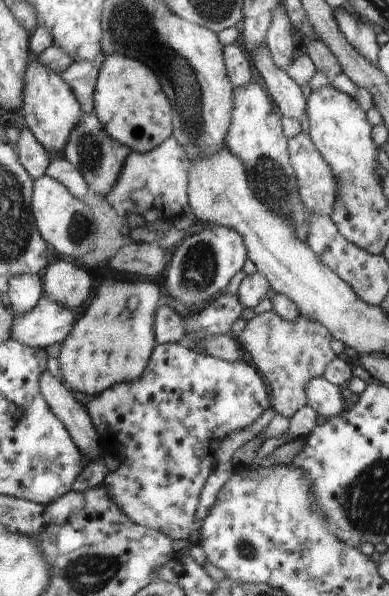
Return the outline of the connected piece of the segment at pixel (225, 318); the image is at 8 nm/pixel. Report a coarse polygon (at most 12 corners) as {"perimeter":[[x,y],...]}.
{"perimeter":[[221,293],[207,312],[185,322],[181,344],[203,335],[231,334],[243,310],[237,295]]}

